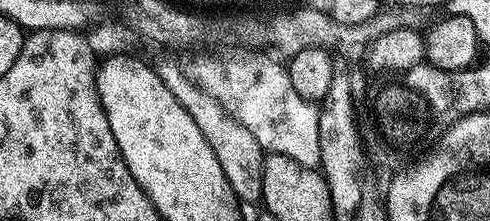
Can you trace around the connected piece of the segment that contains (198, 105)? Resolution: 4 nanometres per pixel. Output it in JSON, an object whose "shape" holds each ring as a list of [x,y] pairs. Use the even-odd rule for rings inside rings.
{"shape":[[[165,62],[162,66],[158,65],[156,71],[167,84],[167,88],[171,88],[171,96],[175,96],[175,100],[179,100],[183,108],[187,108],[187,116],[195,120],[199,132],[203,132],[203,140],[211,144],[211,152],[215,152],[215,160],[219,160],[223,176],[227,176],[227,184],[231,184],[231,192],[235,192],[238,203],[260,203],[266,151],[262,150],[259,140],[255,140],[255,136],[251,136],[251,132],[247,132],[243,124],[231,118],[218,102],[211,100],[211,96],[194,86],[182,69],[180,71],[173,63]]]}

